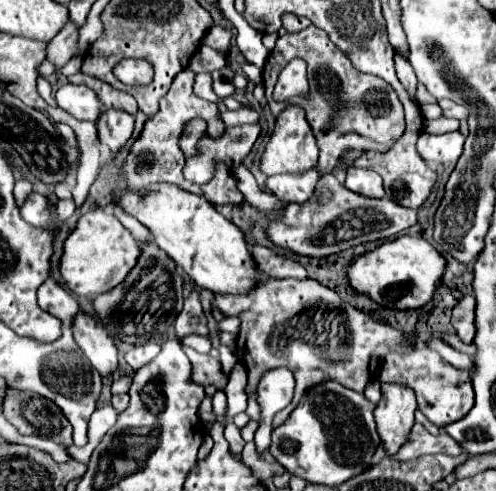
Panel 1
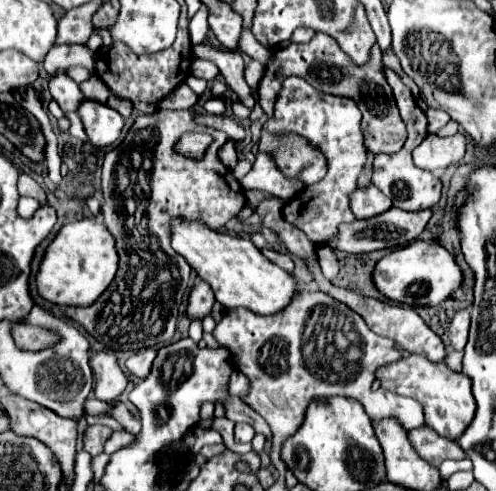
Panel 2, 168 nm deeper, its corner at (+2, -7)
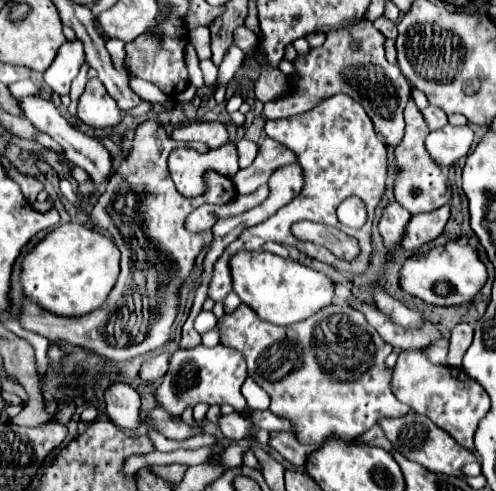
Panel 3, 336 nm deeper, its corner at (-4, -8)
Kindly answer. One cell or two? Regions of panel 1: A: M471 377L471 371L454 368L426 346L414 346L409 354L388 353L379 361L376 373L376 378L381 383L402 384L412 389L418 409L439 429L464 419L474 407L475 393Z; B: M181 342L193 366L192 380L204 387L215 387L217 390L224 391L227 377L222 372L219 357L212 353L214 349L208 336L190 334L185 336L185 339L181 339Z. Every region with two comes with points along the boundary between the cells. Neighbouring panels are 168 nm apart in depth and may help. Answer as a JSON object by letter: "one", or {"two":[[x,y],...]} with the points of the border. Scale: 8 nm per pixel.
{"A":"one","B":{"two":[[183,346],[186,345],[200,352],[211,353]]}}

